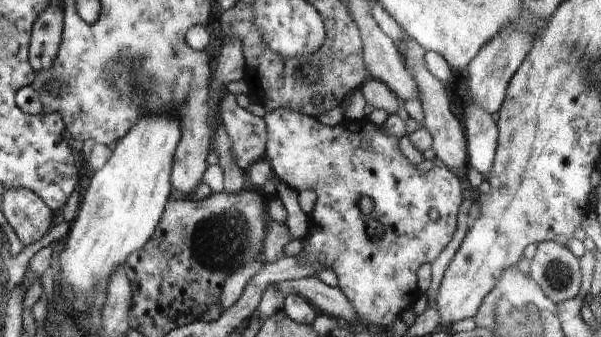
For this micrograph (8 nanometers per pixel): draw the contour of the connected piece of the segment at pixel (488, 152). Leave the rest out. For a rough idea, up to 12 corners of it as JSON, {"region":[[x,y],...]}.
{"region":[[467,103],[467,166],[493,168],[498,129],[491,114]]}

